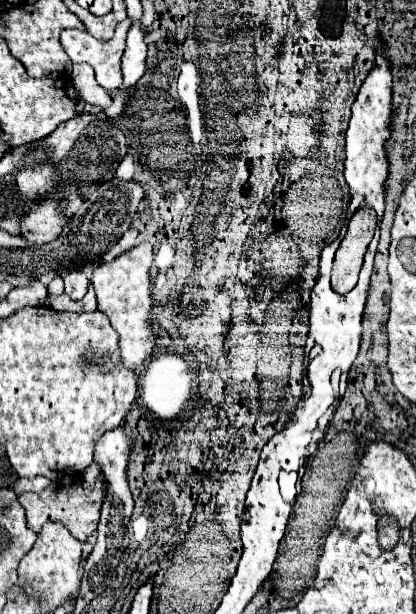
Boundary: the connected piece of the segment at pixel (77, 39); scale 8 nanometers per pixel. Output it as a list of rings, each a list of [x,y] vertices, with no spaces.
[[[130,19],[122,21],[116,27],[114,37],[108,43],[96,41],[90,33],[80,33],[76,29],[64,29],[62,47],[72,63],[88,63],[94,73],[98,85],[104,89],[118,89],[122,85],[122,55],[124,41],[130,29]]]

